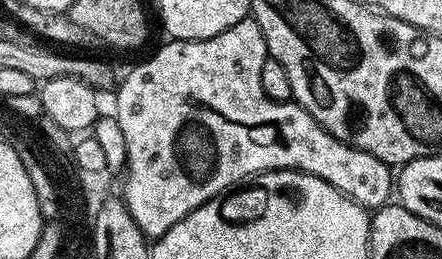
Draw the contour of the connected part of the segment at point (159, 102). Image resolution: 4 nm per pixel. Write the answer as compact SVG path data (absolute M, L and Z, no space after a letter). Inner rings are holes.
M248 18L229 26L221 34L204 40L171 40L164 48L159 48L148 60L143 60L123 81L119 84L119 93L115 96L115 109L113 115L121 126L121 134L125 134L125 148L127 150L127 167L123 180L123 191L121 197L127 204L128 212L136 220L137 226L148 238L164 236L181 218L185 218L197 206L205 206L213 198L222 196L224 192L236 187L261 172L278 172L280 170L294 170L296 172L308 172L325 182L329 182L337 190L341 190L353 202L368 210L378 210L388 203L393 196L393 172L381 158L369 154L360 148L350 148L345 142L333 138L319 125L315 119L299 104L294 102L280 102L269 98L265 94L265 86L261 86L261 66L269 59L267 54L267 43L261 34L261 26L257 26L254 18Z

